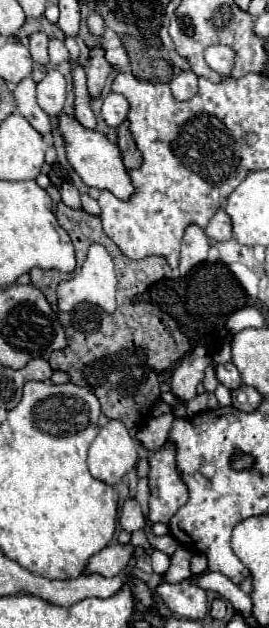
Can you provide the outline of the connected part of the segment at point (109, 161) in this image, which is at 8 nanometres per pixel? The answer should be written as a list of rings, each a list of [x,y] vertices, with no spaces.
[[[71,115],[59,117],[59,129],[67,143],[67,159],[77,171],[77,175],[85,181],[85,185],[101,191],[107,189],[117,195],[117,199],[129,199],[129,195],[133,195],[133,181],[129,179],[127,167],[121,163],[121,149],[115,143],[111,143],[103,133],[81,127]]]

